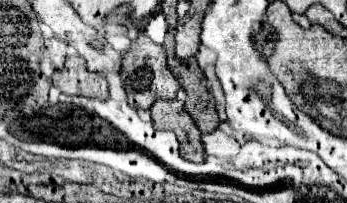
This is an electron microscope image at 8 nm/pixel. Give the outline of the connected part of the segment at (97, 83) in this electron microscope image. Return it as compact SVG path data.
M82 56L66 58L62 70L54 70L52 84L60 88L64 94L76 96L90 96L90 98L108 98L108 84L106 78L98 72L90 72L82 60Z

